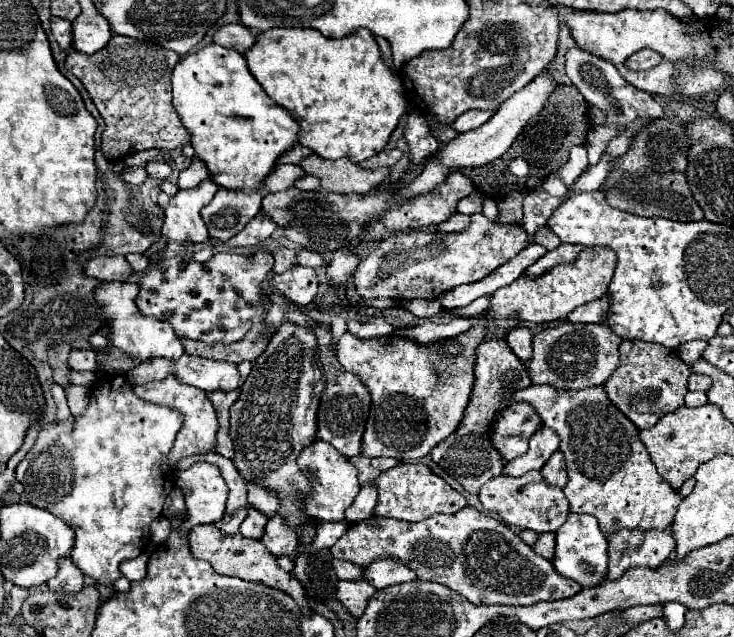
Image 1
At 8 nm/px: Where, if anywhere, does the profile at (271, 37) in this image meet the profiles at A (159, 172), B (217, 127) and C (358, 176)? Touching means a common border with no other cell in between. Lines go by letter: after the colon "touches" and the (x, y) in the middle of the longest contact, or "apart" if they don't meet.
A: apart
B: touches (273, 99)
C: touches (337, 158)

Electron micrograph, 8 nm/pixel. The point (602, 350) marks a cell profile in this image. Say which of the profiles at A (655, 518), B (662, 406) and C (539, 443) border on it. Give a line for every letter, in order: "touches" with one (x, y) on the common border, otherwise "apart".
A: touches (565, 388)
B: touches (618, 363)
C: apart

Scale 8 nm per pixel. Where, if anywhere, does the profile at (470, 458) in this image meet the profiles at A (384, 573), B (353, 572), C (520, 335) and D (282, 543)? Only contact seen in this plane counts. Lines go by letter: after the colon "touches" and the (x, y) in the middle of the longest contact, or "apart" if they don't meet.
A: apart
B: apart
C: touches (512, 351)
D: apart

